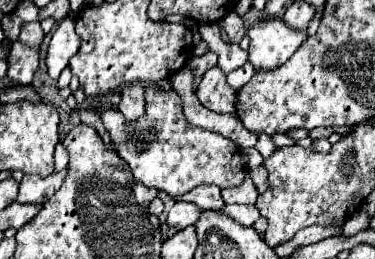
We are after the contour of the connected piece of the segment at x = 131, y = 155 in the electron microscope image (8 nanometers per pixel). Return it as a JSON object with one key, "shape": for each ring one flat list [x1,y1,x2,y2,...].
{"shape":[[159,85,145,87,147,111,143,119,127,123,123,113,117,109,107,109,101,113,103,125,111,135,115,153,129,165,133,179,147,187,169,193,171,197,183,195,197,185,217,185,237,187,247,177,245,161,241,159,241,149,227,137,195,127,187,123,181,107,181,97,173,89,163,89]]}

